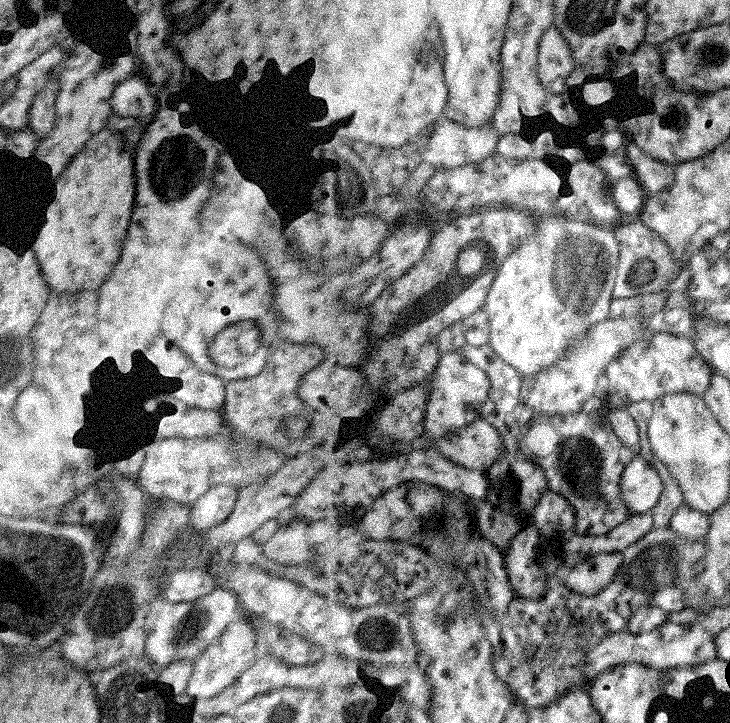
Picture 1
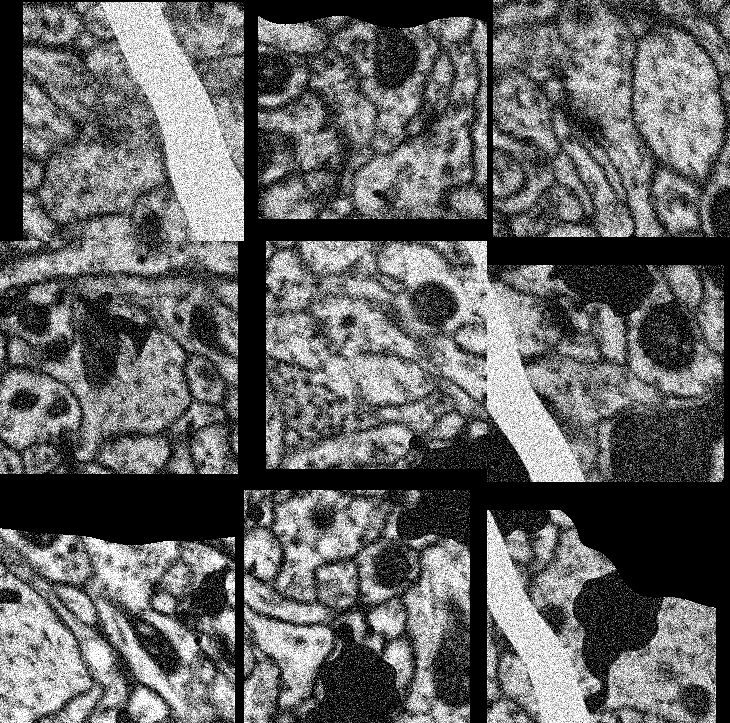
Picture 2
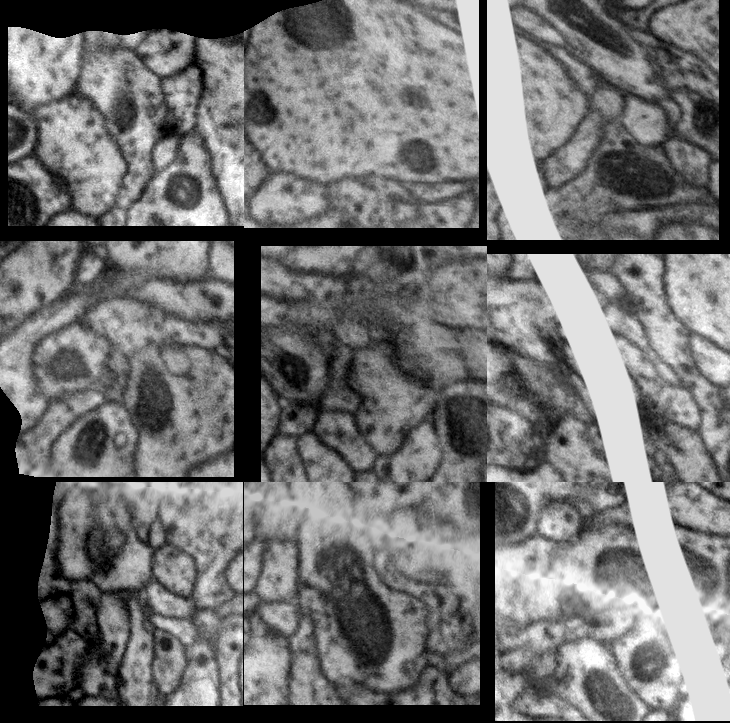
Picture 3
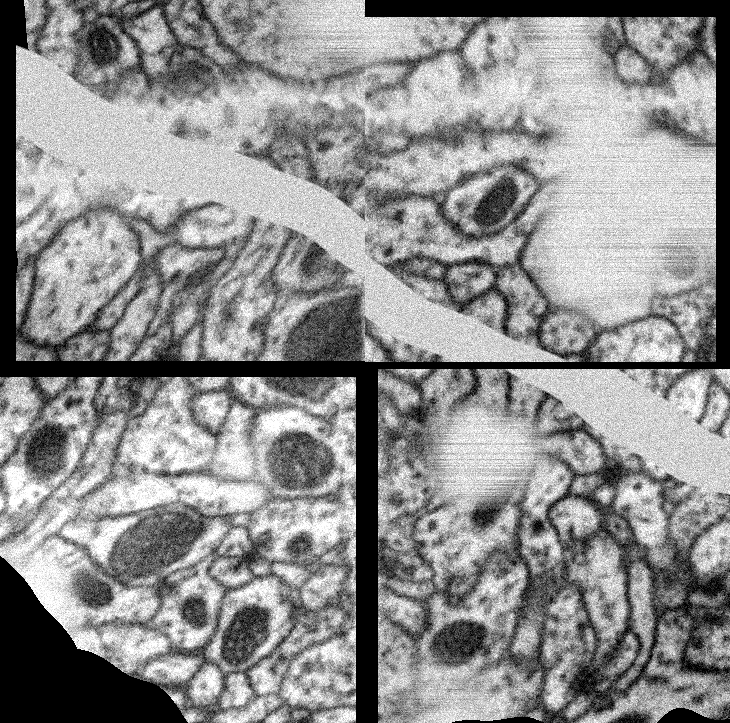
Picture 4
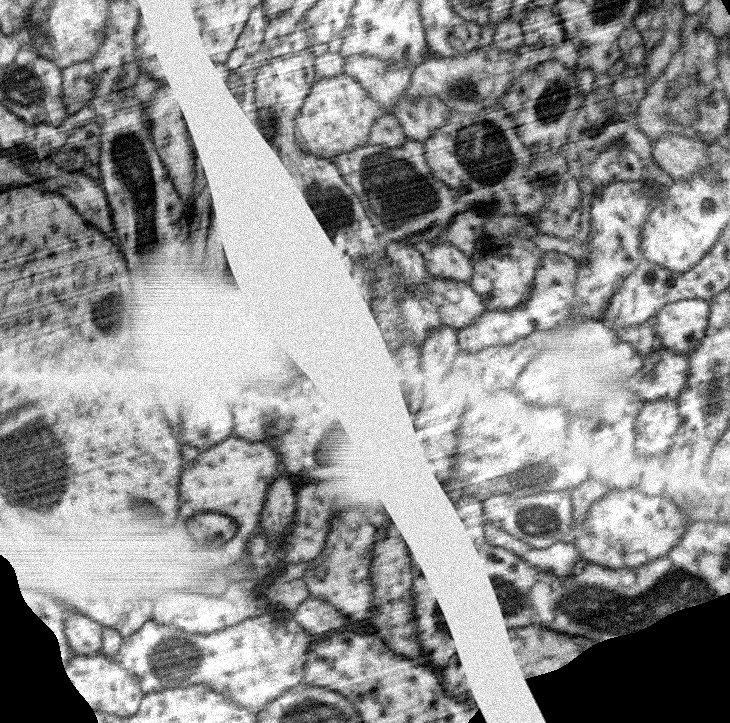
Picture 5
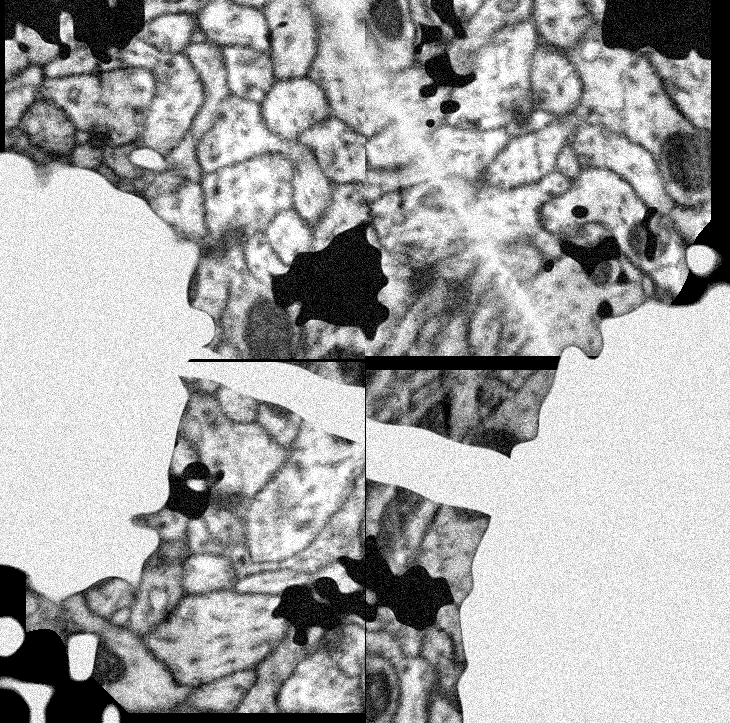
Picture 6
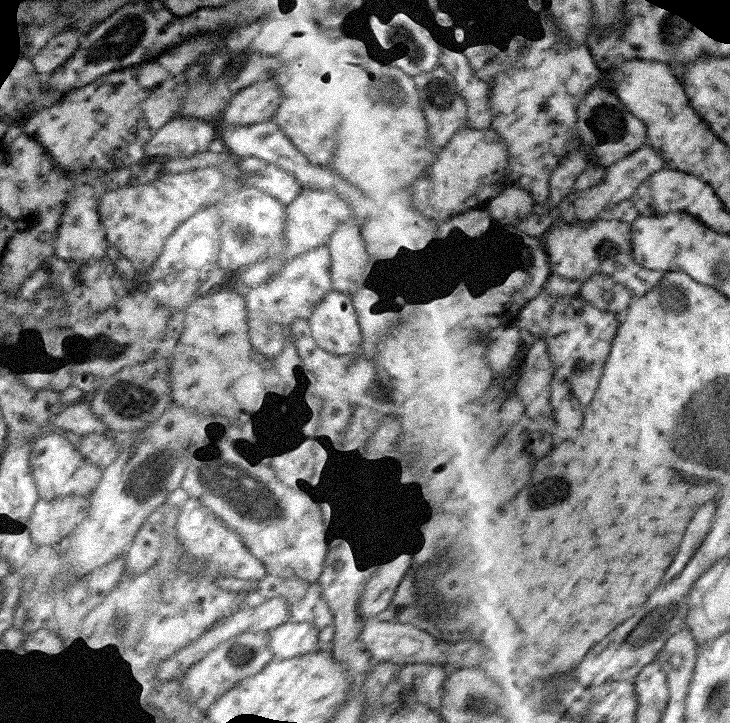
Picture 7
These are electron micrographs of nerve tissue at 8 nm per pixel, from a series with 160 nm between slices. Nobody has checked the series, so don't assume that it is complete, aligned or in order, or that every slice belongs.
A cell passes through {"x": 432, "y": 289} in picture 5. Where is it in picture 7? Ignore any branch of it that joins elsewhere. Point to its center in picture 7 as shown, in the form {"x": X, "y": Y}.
{"x": 348, "y": 259}

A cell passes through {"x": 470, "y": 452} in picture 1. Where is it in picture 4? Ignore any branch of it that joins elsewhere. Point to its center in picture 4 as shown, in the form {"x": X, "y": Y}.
{"x": 565, "y": 413}

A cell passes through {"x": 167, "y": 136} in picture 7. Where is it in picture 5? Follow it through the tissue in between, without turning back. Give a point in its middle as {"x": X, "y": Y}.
{"x": 679, "y": 325}

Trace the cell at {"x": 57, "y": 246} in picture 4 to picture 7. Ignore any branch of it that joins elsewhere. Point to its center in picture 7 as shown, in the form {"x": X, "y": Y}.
{"x": 278, "y": 711}

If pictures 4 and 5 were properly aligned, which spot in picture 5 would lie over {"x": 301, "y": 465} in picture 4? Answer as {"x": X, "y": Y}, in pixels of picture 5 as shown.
{"x": 477, "y": 147}

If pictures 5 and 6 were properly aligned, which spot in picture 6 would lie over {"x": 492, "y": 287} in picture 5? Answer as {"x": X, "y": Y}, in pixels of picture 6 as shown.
{"x": 279, "y": 198}

